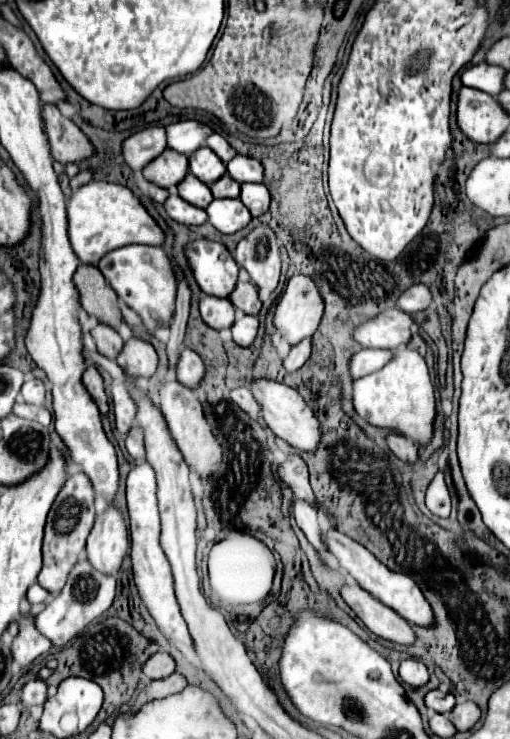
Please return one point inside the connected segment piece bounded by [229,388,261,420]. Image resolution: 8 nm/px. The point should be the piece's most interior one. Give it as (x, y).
(242, 397)

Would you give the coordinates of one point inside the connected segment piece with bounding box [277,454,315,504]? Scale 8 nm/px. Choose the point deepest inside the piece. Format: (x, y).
(293, 471)

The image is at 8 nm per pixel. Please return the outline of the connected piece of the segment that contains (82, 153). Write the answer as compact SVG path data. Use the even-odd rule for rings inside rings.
M43 104L43 124L51 146L51 156L61 164L81 162L93 154L87 136L53 104Z

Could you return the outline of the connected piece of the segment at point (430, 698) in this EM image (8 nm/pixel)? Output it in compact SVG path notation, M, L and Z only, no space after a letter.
M431 690L431 692L425 696L425 704L427 704L429 708L433 708L435 712L445 714L445 712L453 710L453 706L455 706L455 696L453 696L451 692L449 692L449 694L443 694L443 692L439 692L439 690Z

